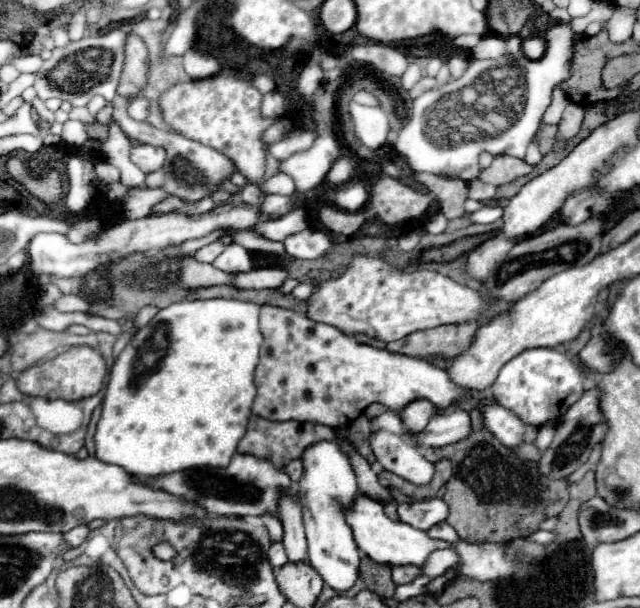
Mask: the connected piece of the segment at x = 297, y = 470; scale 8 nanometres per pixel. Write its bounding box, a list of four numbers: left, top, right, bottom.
[283,459,303,483]

